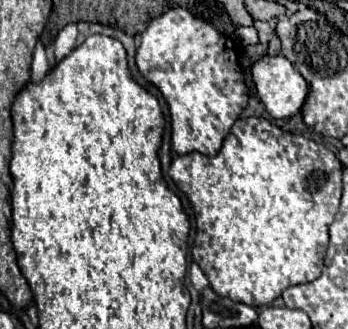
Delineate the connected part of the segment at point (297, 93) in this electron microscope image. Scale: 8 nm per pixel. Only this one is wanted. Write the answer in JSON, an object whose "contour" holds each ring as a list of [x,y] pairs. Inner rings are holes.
{"contour":[[[284,55],[260,57],[252,65],[252,81],[274,119],[288,119],[300,113],[308,95],[308,83]]]}

